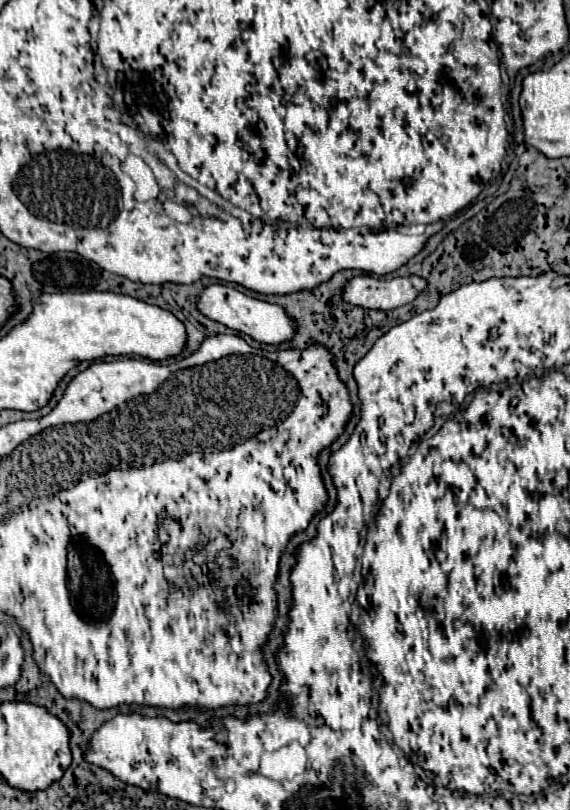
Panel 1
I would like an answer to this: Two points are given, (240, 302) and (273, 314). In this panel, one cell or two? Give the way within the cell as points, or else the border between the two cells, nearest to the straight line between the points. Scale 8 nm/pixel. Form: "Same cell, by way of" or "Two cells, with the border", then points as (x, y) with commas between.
Same cell, by way of (255, 308)

